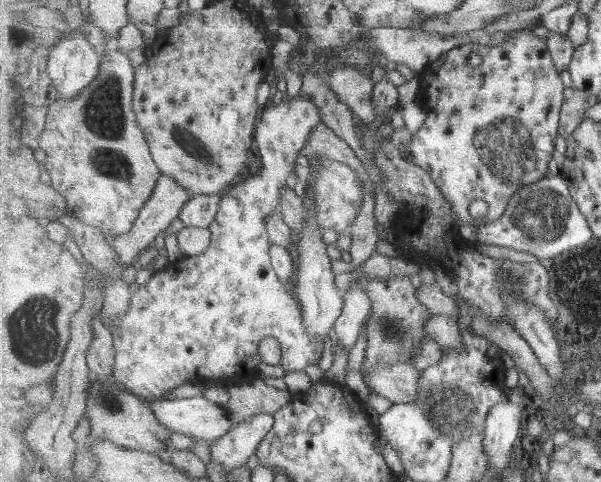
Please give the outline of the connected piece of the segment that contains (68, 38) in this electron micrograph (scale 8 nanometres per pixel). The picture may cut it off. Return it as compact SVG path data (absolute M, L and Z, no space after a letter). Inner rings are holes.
M78 29L64 33L51 52L48 72L58 85L59 98L78 97L100 73L102 56Z

